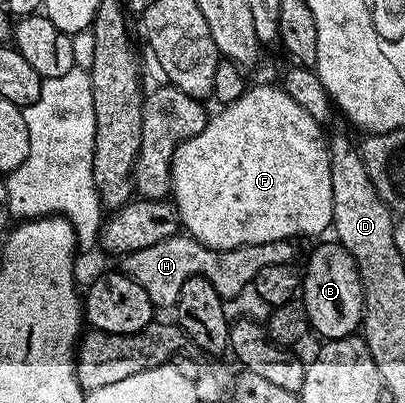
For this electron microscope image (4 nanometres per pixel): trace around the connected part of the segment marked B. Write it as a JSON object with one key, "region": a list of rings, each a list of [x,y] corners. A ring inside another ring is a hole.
{"region":[[[333,244],[315,247],[300,281],[300,300],[306,305],[309,328],[331,341],[357,334],[364,321],[364,294],[358,265],[343,245]]]}

